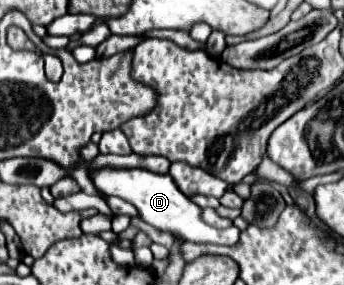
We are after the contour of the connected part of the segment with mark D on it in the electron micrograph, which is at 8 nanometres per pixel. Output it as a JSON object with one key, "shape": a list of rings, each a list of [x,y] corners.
{"shape":[[[103,168],[103,170],[91,172],[89,176],[93,178],[95,188],[99,192],[127,200],[129,204],[133,204],[139,210],[141,220],[155,226],[157,230],[173,234],[177,240],[195,242],[195,244],[225,244],[225,246],[233,246],[239,242],[239,234],[241,234],[239,228],[229,226],[229,228],[221,230],[221,228],[209,226],[201,216],[201,208],[195,202],[191,202],[189,196],[179,192],[179,188],[175,186],[175,182],[169,174],[155,174],[149,170],[141,170],[141,168],[133,168],[133,170]]]}

